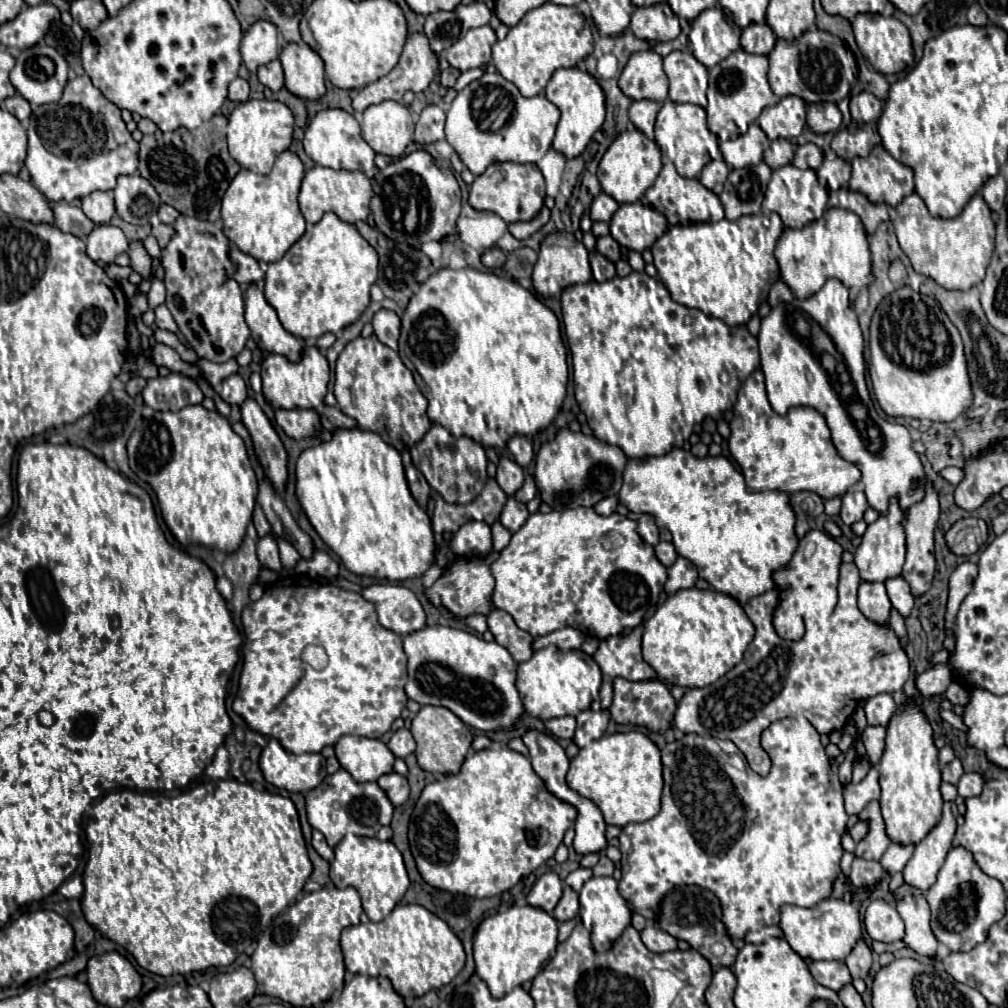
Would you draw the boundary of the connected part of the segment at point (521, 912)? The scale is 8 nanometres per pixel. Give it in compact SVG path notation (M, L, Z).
M512 906L480 922L473 937L475 971L490 988L492 996L504 996L512 988L532 980L558 946L558 922L552 914L534 906Z

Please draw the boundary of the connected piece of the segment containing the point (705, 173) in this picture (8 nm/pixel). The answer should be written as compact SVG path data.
M712 160L710 164L704 166L704 170L702 170L702 174L700 174L700 182L702 182L706 188L710 188L712 192L720 194L722 188L724 188L724 182L726 182L726 178L728 178L728 172L730 172L730 170L728 170L726 162L722 162L722 160Z

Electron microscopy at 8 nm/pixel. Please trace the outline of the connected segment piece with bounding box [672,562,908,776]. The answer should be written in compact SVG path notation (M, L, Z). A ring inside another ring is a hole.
M854 562L840 566L840 584L838 584L838 606L834 608L832 616L826 622L810 622L806 620L806 634L802 640L784 640L774 630L774 612L780 604L780 588L772 588L770 592L756 596L748 604L744 604L744 612L756 626L756 636L748 644L744 658L740 664L736 664L728 674L724 674L720 680L716 680L710 686L704 688L690 688L686 690L684 698L678 702L676 714L674 714L674 728L680 732L694 732L700 736L712 736L712 738L726 738L732 740L742 754L746 756L750 768L758 772L760 776L766 776L770 772L770 758L760 746L760 734L764 728L768 728L774 720L786 718L786 716L804 716L810 720L810 724L820 734L830 734L834 730L842 730L848 718L854 714L856 706L876 694L882 692L896 692L904 686L908 680L908 656L904 648L900 646L900 640L896 632L890 628L890 622L878 624L868 620L858 604L856 604L856 590L860 584L860 574Z

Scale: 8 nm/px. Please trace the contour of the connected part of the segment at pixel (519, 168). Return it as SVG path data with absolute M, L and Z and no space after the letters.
M500 162L488 176L488 172L480 174L470 184L470 196L468 202L476 210L488 210L498 214L506 224L518 222L518 220L530 220L538 214L538 210L544 204L544 178L536 164L516 164L516 162Z

